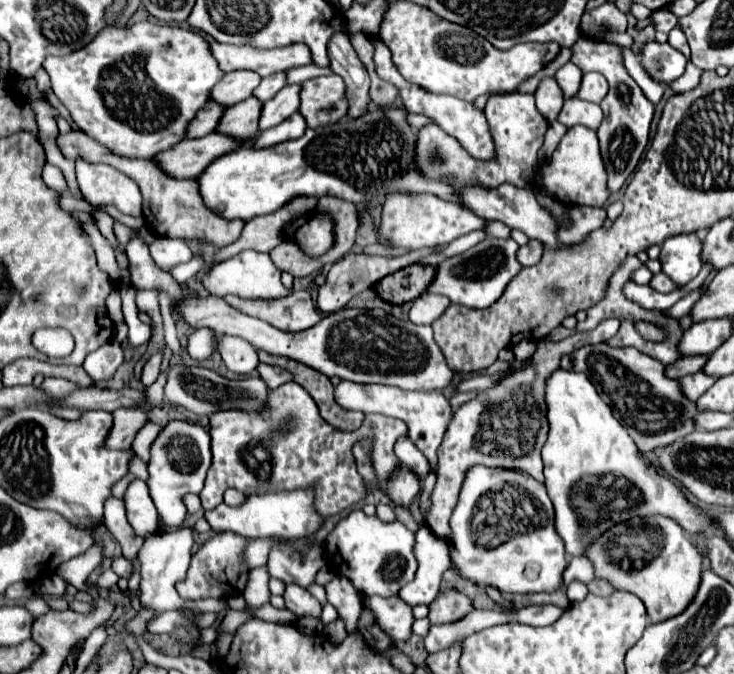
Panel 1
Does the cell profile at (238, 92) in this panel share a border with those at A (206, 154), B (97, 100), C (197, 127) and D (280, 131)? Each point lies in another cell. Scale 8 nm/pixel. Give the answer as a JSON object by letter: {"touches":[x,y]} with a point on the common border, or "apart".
{"A":"apart","B":{"touches":[213,86]},"C":{"touches":[217,103]},"D":"apart"}

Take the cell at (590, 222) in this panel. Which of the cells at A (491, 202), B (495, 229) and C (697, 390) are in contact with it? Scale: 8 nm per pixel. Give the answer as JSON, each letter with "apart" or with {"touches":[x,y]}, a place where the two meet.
{"A":{"touches":[558,237]},"B":"apart","C":"apart"}

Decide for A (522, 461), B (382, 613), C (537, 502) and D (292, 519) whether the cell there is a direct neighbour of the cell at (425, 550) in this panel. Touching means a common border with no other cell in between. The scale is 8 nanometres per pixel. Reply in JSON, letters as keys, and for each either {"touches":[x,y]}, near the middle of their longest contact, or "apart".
{"A":{"touches":[436,534]},"B":{"touches":[404,600]},"C":{"touches":[450,555]},"D":"apart"}

